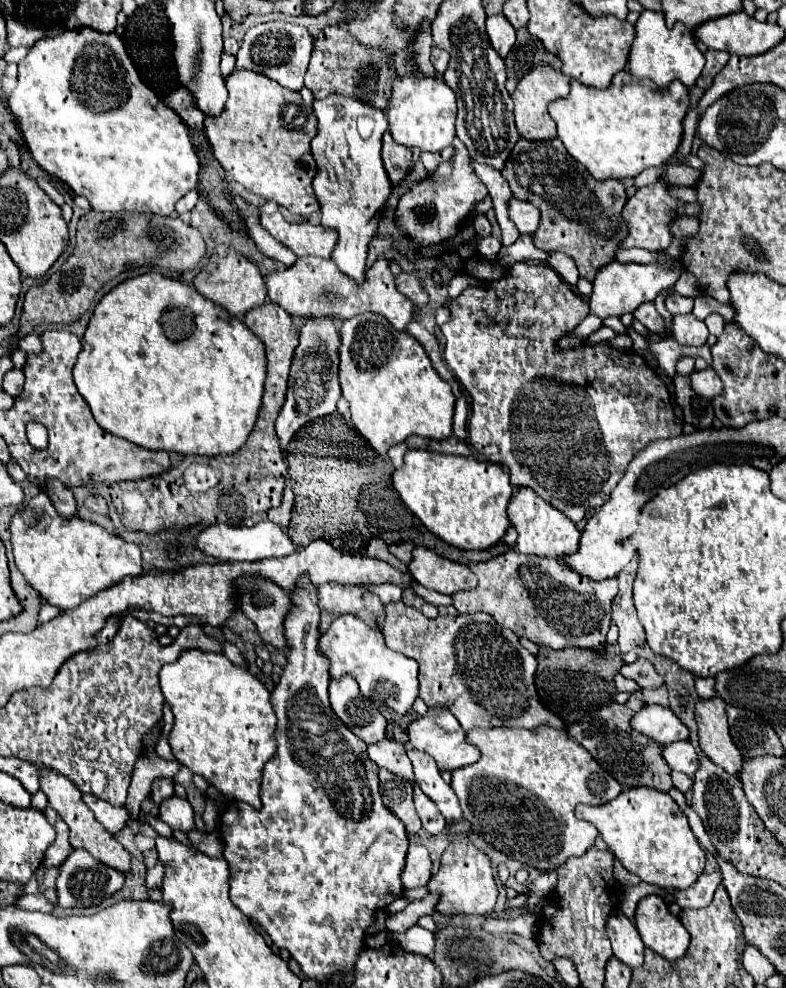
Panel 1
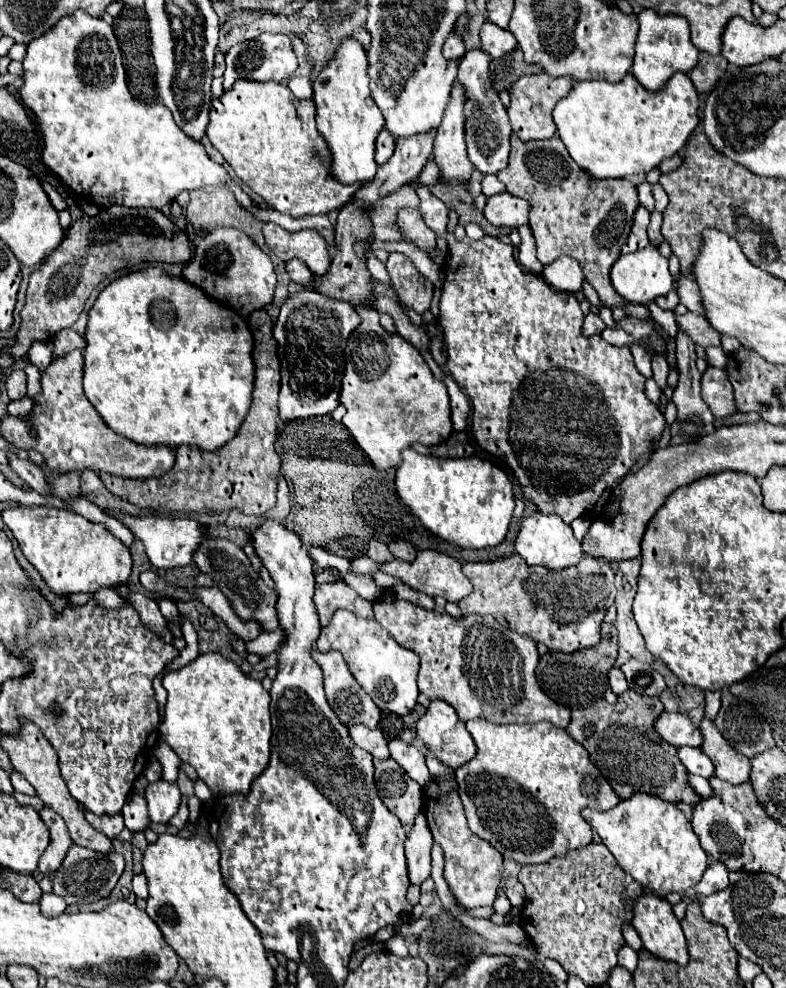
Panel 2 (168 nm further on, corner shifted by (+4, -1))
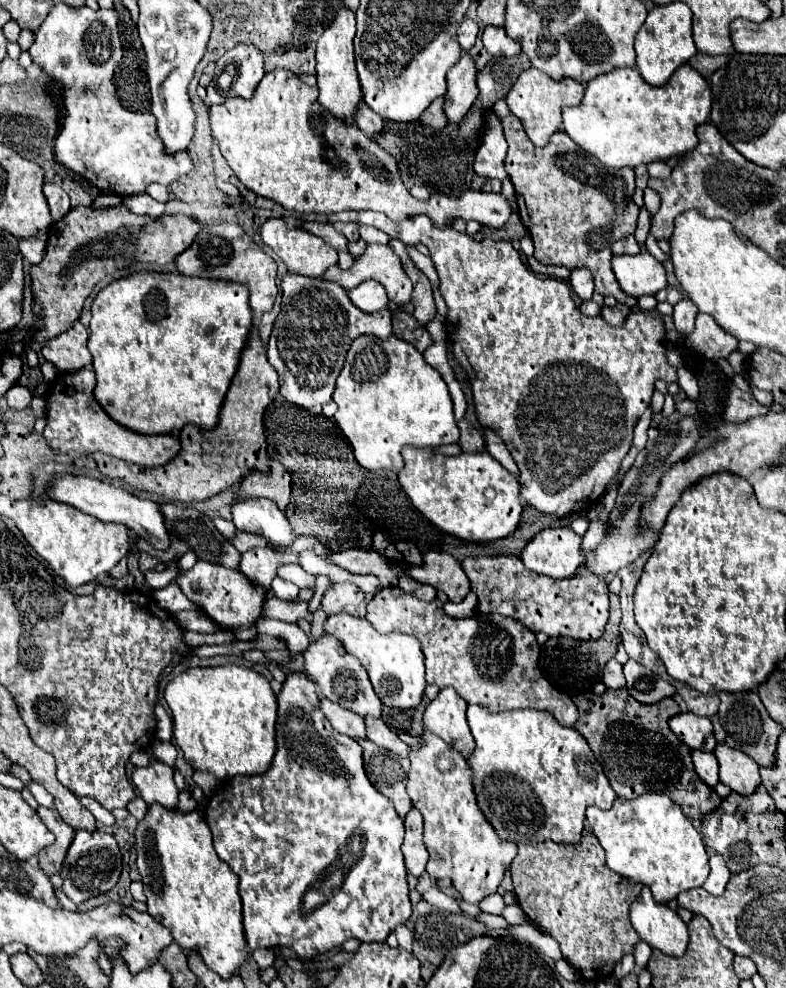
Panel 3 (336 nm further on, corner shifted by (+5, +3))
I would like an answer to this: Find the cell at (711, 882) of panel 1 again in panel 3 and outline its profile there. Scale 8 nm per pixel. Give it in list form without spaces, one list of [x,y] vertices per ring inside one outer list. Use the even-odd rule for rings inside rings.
[[[714,853],[710,857],[710,875],[708,875],[706,883],[704,883],[704,889],[708,893],[712,893],[712,895],[722,895],[728,879],[730,879],[730,871],[728,871],[722,855]]]

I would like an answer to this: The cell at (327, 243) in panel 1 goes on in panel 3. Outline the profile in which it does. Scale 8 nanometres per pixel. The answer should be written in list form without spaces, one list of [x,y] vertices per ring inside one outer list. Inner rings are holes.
[[[268,219],[262,225],[262,239],[288,265],[290,273],[308,275],[308,277],[322,277],[328,267],[332,267],[332,265],[338,263],[338,255],[336,255],[336,249],[332,245],[328,245],[324,239],[320,239],[316,235],[310,235],[308,231],[304,231],[300,227],[288,229],[282,219]]]

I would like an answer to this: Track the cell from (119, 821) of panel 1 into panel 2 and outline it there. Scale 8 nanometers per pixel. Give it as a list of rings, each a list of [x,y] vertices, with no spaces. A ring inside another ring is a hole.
[[[85,811],[85,819],[101,833],[105,833],[109,839],[115,839],[123,829],[125,829],[125,823],[123,823],[123,815],[95,815],[91,811]]]

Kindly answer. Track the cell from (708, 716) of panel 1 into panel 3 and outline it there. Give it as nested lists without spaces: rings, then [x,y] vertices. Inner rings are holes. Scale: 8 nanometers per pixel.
[[[716,745],[714,755],[720,763],[720,781],[740,795],[752,795],[760,785],[760,767],[746,753]]]

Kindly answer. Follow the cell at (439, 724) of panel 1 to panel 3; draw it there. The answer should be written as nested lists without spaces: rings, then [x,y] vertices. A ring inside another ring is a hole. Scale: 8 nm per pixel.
[[[450,687],[442,689],[434,701],[424,711],[426,731],[436,733],[448,745],[456,747],[464,757],[470,757],[476,749],[474,737],[466,723],[468,703]]]

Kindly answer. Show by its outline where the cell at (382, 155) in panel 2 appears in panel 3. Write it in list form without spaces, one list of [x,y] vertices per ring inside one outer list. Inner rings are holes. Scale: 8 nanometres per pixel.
[[[364,103],[358,105],[358,115],[354,115],[354,121],[356,125],[368,135],[368,137],[374,137],[382,131],[384,127],[384,121],[380,115],[376,115],[374,111],[370,111],[370,107],[366,107]]]

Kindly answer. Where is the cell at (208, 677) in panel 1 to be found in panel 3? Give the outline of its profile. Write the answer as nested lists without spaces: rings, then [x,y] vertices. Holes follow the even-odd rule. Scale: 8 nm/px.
[[[194,667],[170,679],[164,697],[174,715],[174,739],[184,759],[218,779],[266,773],[276,753],[278,701],[264,675],[240,667]]]

